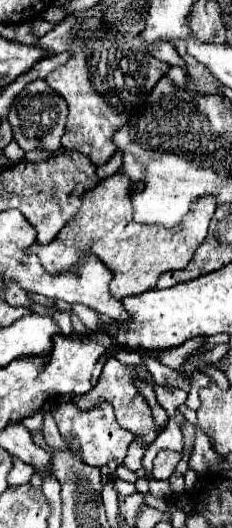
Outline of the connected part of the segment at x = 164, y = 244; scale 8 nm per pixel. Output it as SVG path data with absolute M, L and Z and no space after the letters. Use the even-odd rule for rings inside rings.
M122 172L102 178L92 190L86 190L82 194L82 206L74 216L80 217L80 222L66 224L50 244L34 244L28 252L36 254L48 272L60 272L70 268L78 262L78 258L82 258L84 252L96 254L106 266L110 266L110 270L114 270L110 292L118 300L156 288L156 282L162 272L182 270L190 262L194 250L206 240L208 226L216 210L216 198L196 198L184 222L178 228L166 230L164 226L136 224L132 220L130 196L132 192L142 188L142 182L134 182Z

